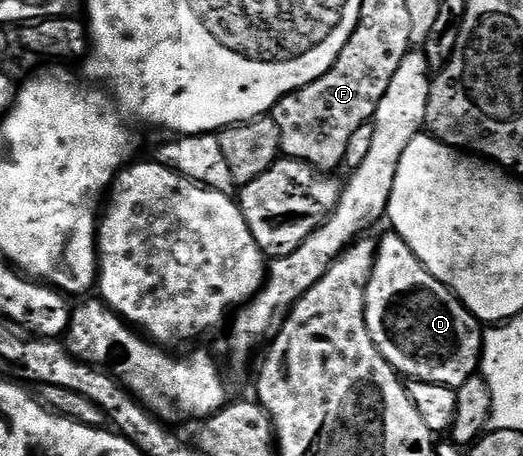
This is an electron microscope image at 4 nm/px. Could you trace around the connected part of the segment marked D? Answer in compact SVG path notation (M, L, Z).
M387 232L387 235L385 235L383 239L381 237L378 239L375 252L375 264L373 266L373 272L369 276L369 284L366 288L365 324L369 328L369 336L373 336L373 344L377 344L381 356L385 356L387 363L389 363L394 370L398 370L404 379L458 388L461 384L465 384L465 380L476 377L483 360L484 327L478 318L475 318L467 311L463 301L445 284L441 284L441 280L437 280L437 276L433 276L433 272L429 272L429 268L425 268L425 264L421 264L421 260L417 260L417 256L413 256L413 248L409 248L409 244L405 244L405 240L401 240L399 234Z

